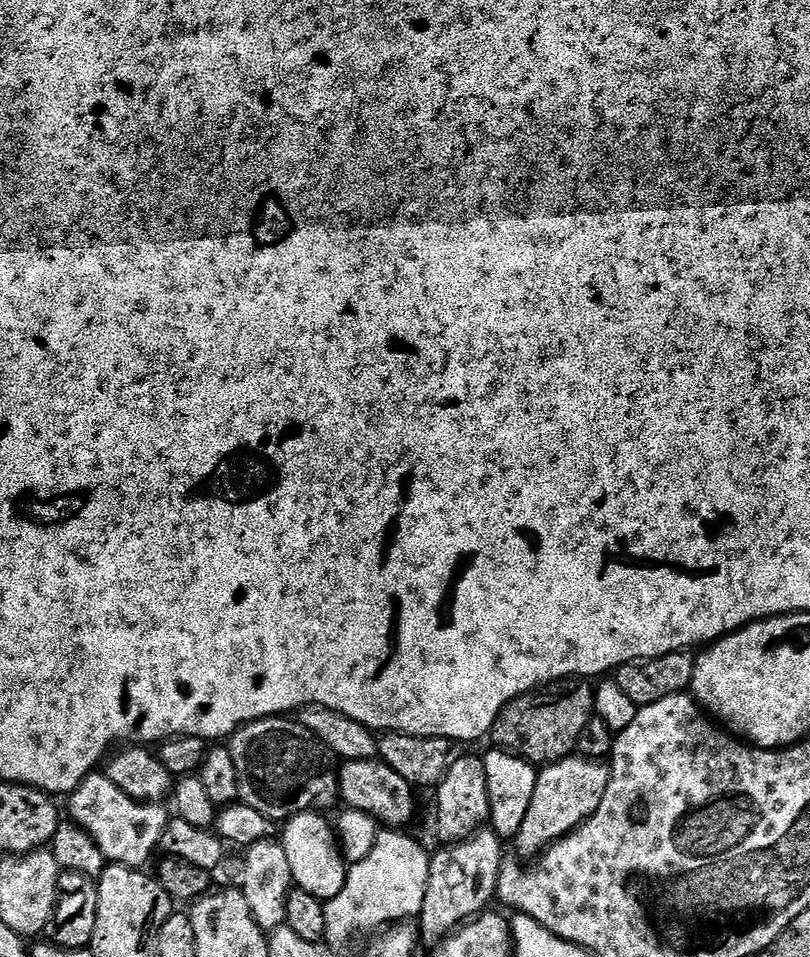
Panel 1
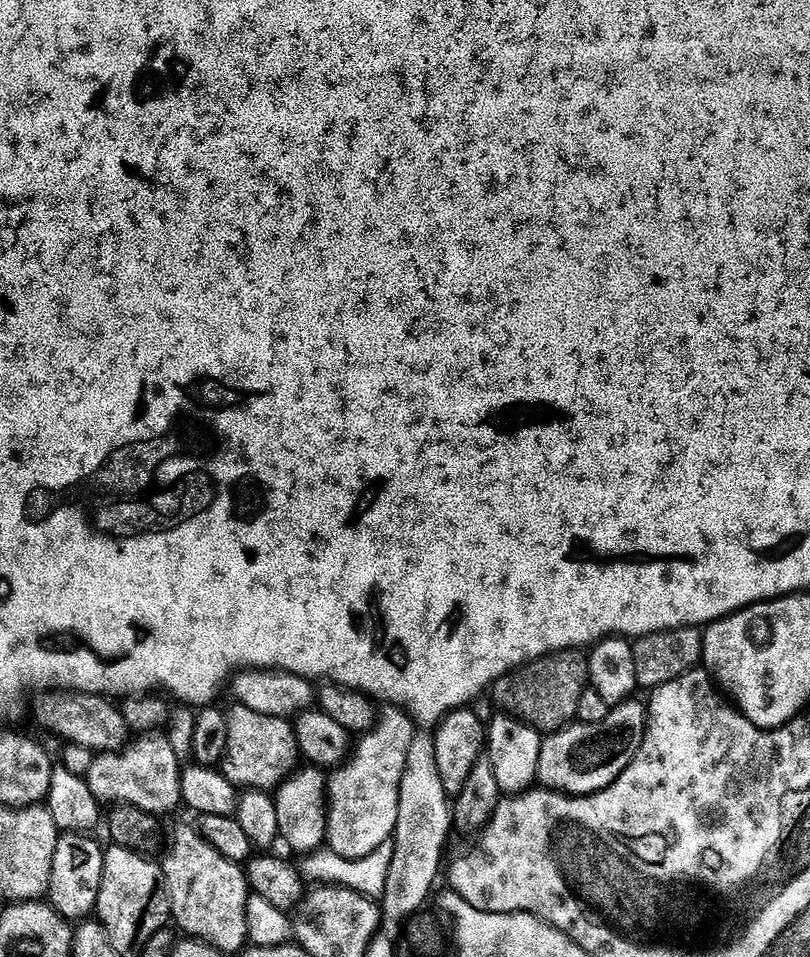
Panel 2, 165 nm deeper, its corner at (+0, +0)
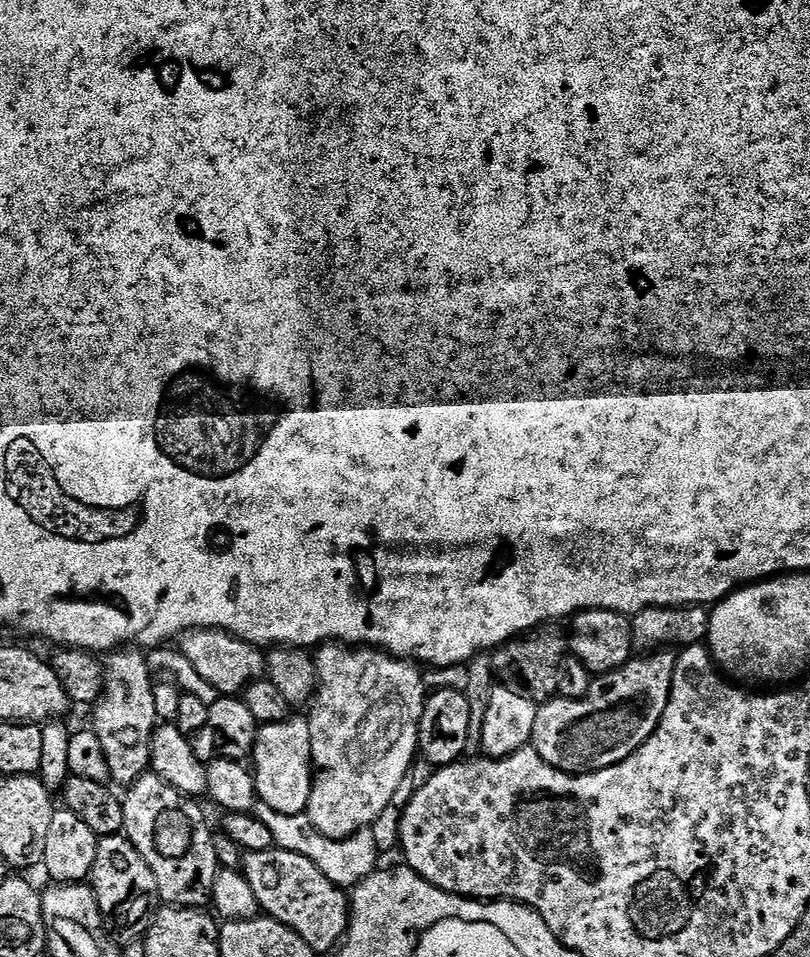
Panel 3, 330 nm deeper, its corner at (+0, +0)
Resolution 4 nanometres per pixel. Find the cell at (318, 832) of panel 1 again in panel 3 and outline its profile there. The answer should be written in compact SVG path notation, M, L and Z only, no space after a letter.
M289 715L282 722L263 725L256 735L254 775L259 803L278 814L303 816L308 811L312 789L312 739L310 726L303 715Z

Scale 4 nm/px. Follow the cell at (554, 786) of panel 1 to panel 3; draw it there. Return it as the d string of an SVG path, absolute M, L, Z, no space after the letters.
M661 650L640 654L613 672L601 672L590 690L577 700L553 698L537 707L531 747L550 766L572 776L601 772L637 752L654 734L674 682L676 656Z

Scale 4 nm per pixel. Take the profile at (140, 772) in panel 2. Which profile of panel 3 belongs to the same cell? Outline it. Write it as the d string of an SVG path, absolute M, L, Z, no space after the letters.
M116 650L106 660L106 683L100 700L91 709L91 731L106 750L108 773L113 781L131 786L149 771L152 762L152 736L158 721L154 710L153 674L140 650Z

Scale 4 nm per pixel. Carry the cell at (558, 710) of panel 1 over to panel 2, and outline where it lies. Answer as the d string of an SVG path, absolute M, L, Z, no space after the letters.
M583 651L552 652L532 664L525 664L514 672L507 672L490 689L490 697L499 711L521 724L528 724L536 732L561 732L576 720L578 702L589 687L588 658Z

